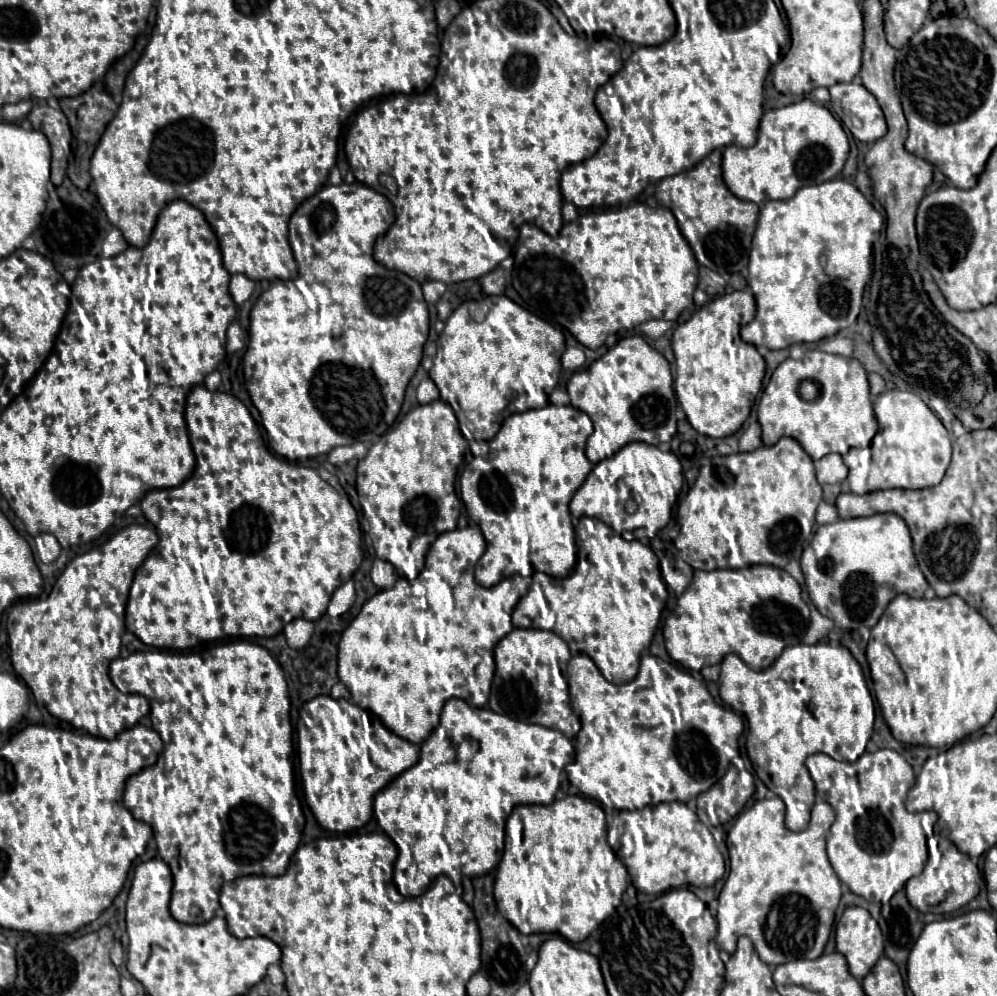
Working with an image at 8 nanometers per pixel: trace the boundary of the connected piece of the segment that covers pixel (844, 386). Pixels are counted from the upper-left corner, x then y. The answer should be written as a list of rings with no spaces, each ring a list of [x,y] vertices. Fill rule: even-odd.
[[[819,349],[807,351],[801,361],[789,357],[775,369],[762,390],[757,413],[763,445],[775,445],[781,437],[793,437],[813,459],[821,459],[827,453],[845,453],[853,447],[869,447],[877,433],[863,365],[853,357],[831,355]],[[805,381],[815,387],[813,393],[805,391]]]

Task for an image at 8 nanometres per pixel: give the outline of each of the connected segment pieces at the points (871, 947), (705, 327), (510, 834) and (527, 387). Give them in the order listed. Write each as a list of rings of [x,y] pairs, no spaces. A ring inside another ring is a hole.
[[[847,907],[835,929],[837,951],[845,955],[855,979],[863,979],[883,955],[883,935],[877,921],[863,907]]]
[[[733,291],[699,309],[689,321],[673,331],[673,353],[677,361],[675,393],[689,423],[701,435],[727,437],[741,429],[765,377],[765,359],[739,337],[741,319],[755,317],[753,293]]]
[[[573,795],[573,797],[565,797],[561,801],[553,801],[551,805],[519,805],[509,815],[505,825],[504,849],[501,863],[497,867],[497,879],[494,882],[493,895],[501,915],[505,915],[505,919],[509,919],[509,923],[513,923],[513,927],[517,927],[519,933],[523,933],[523,935],[529,935],[529,933],[559,933],[561,937],[565,937],[573,943],[585,941],[591,935],[591,931],[595,931],[613,911],[616,911],[622,902],[622,895],[628,884],[629,875],[625,865],[615,857],[613,849],[607,843],[605,813],[593,801],[587,801],[587,799],[581,799],[581,797]]]
[[[486,296],[482,300],[462,303],[447,319],[443,333],[437,339],[437,355],[433,357],[429,375],[441,391],[441,399],[453,407],[463,436],[468,441],[489,441],[497,435],[501,423],[509,415],[541,409],[549,403],[549,395],[559,383],[563,351],[563,333],[553,325],[513,303],[509,297]]]

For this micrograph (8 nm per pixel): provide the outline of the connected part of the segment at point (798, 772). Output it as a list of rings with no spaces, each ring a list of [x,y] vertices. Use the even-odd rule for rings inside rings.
[[[799,643],[785,647],[781,657],[765,671],[749,669],[731,653],[721,663],[719,695],[733,711],[739,711],[745,717],[746,750],[753,770],[775,795],[783,799],[787,807],[785,825],[791,831],[807,827],[809,811],[815,803],[813,779],[805,767],[805,759],[813,753],[823,752],[838,761],[855,762],[874,732],[874,698],[859,663],[849,649],[841,645]],[[837,705],[847,705],[847,711],[837,711]]]

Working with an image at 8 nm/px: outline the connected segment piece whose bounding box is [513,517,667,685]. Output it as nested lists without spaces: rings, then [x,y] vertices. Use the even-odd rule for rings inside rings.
[[[582,518],[575,534],[580,546],[575,573],[565,579],[551,579],[536,571],[529,593],[513,611],[513,625],[555,631],[571,651],[589,655],[607,681],[621,685],[637,675],[641,651],[651,645],[667,601],[659,559],[649,545],[625,541],[596,518]]]

